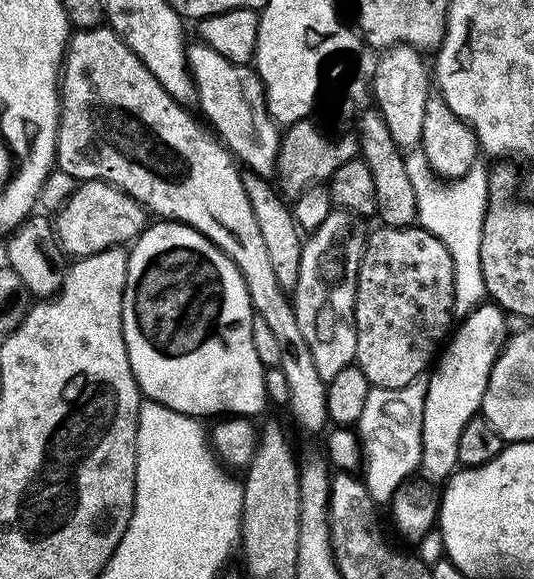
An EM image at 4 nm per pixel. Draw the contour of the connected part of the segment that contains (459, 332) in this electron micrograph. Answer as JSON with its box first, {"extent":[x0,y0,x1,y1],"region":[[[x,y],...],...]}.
{"extent":[420,301,510,480],"region":[[[491,301],[475,307],[469,315],[459,320],[458,326],[451,332],[438,359],[440,368],[427,376],[420,467],[432,479],[447,480],[457,470],[458,440],[462,438],[462,429],[466,429],[468,422],[481,414],[480,406],[486,393],[490,369],[510,334],[507,321],[505,312]]]}

